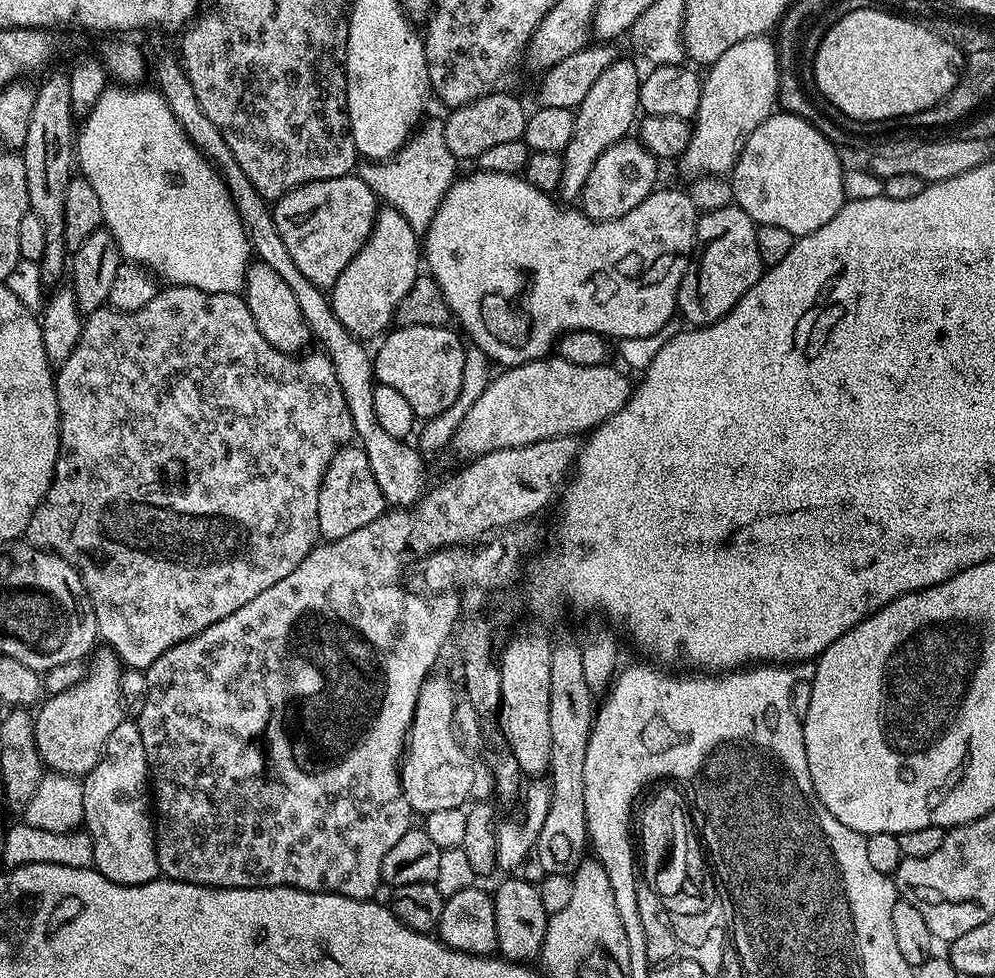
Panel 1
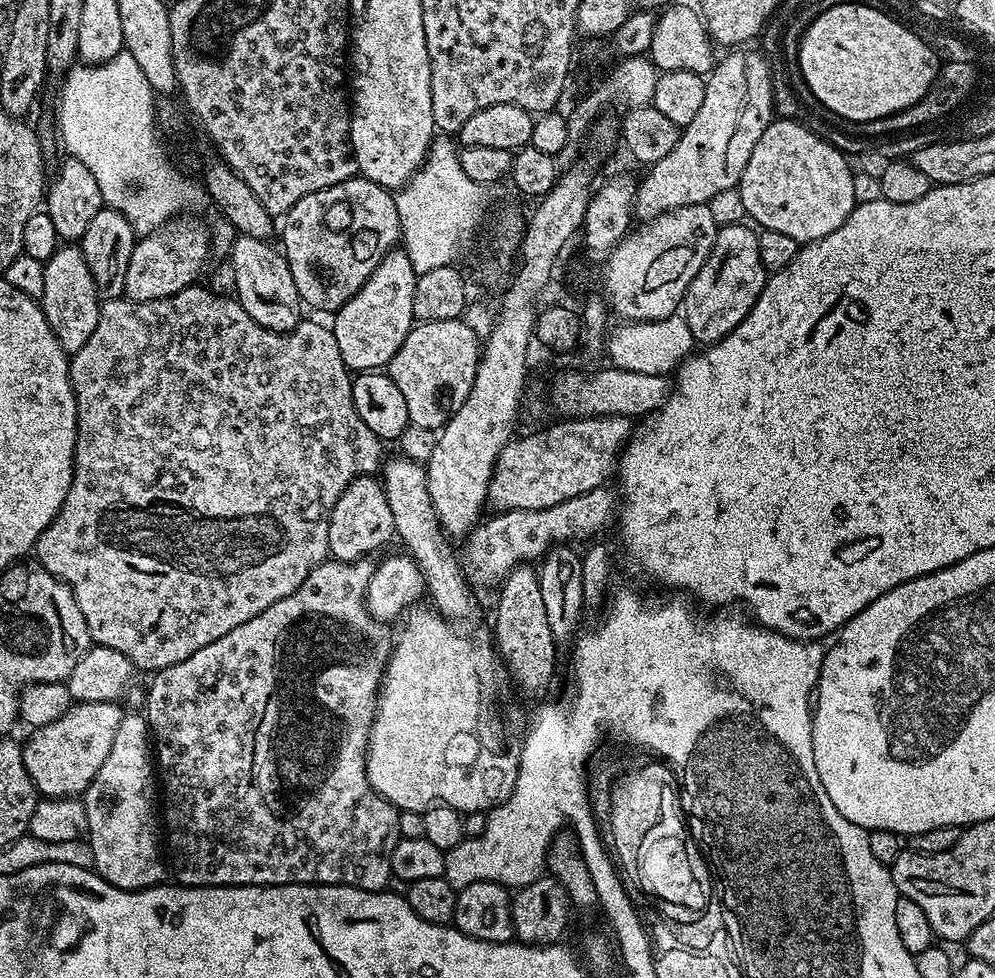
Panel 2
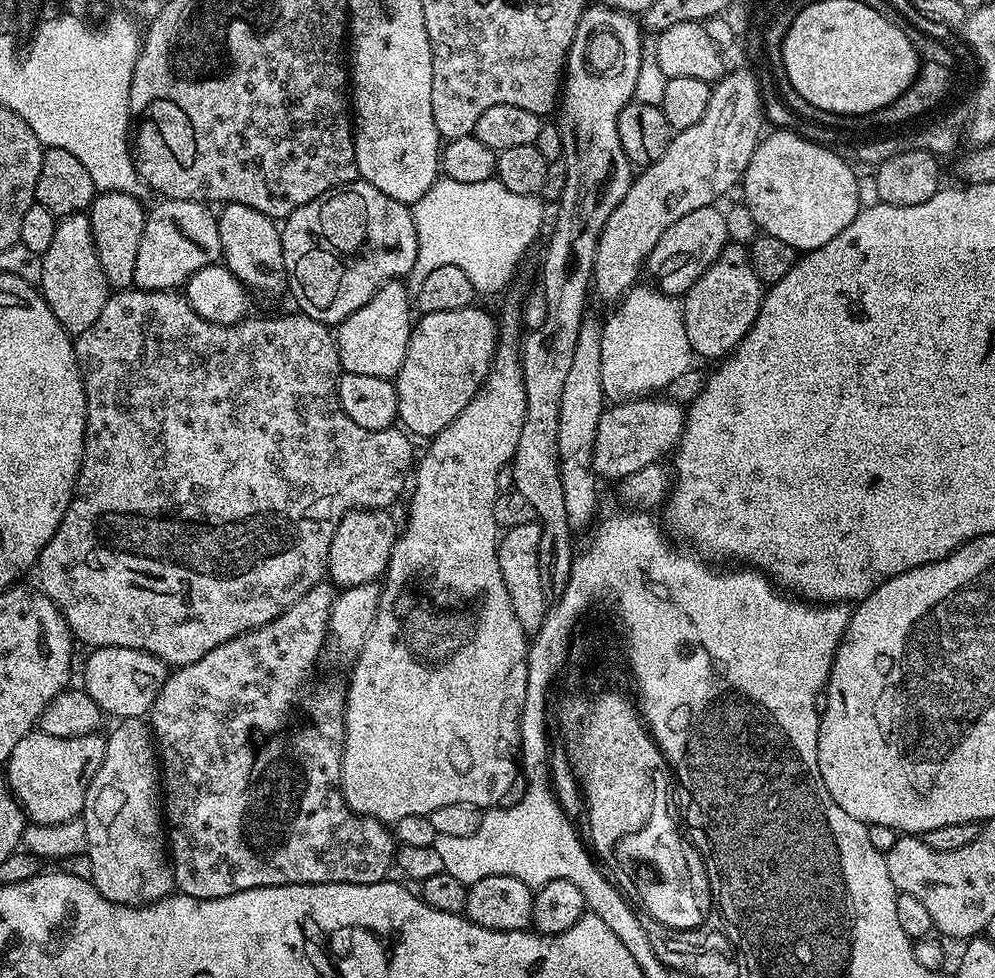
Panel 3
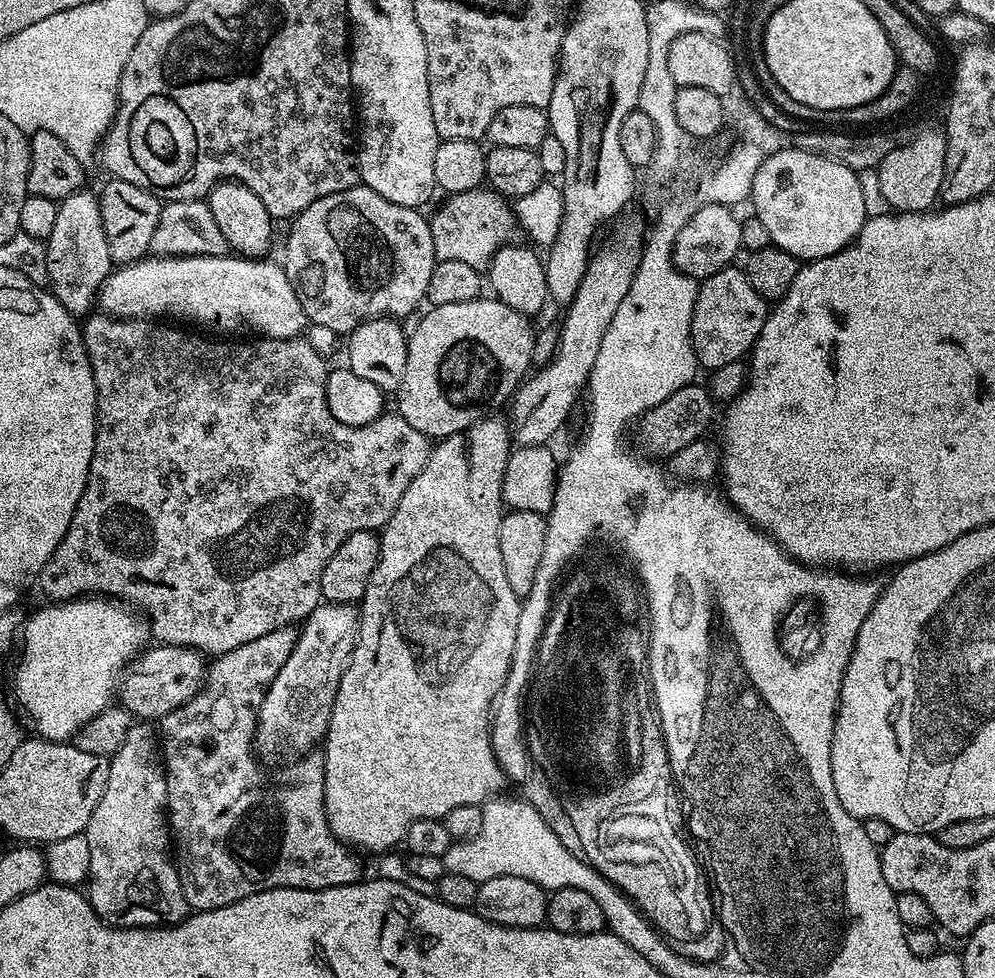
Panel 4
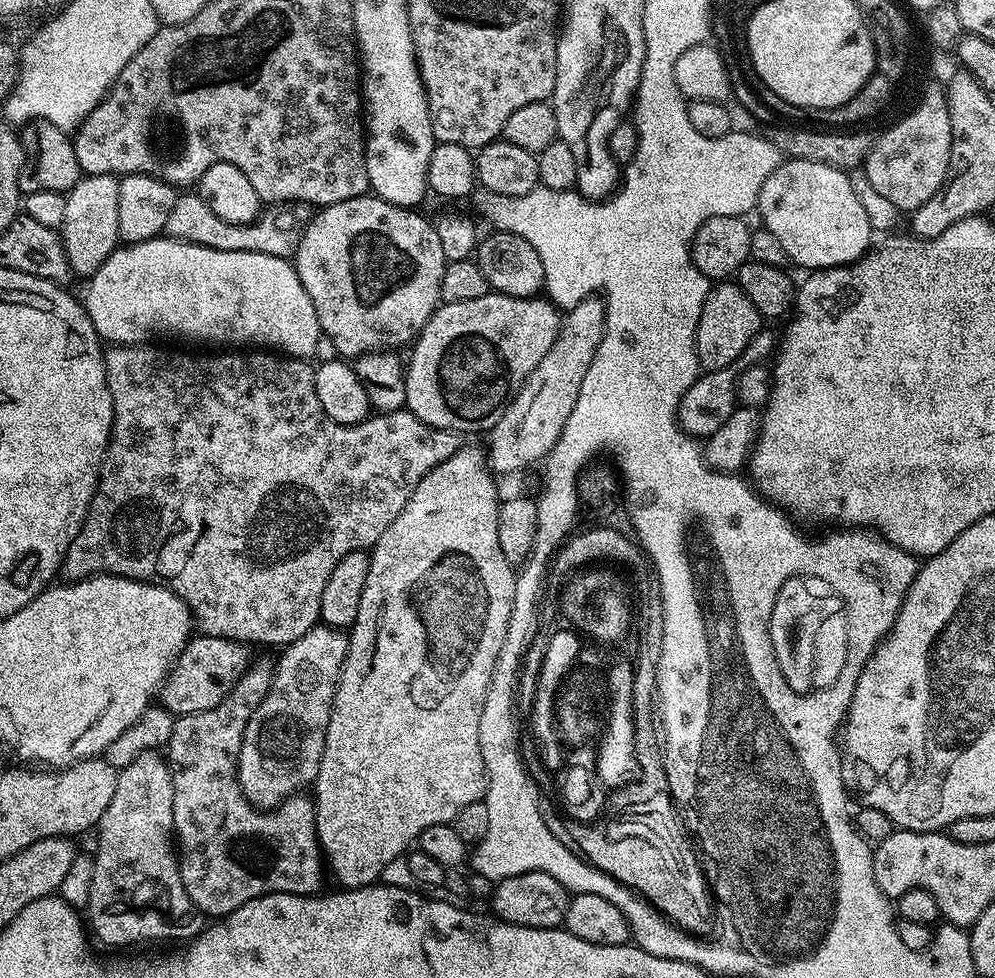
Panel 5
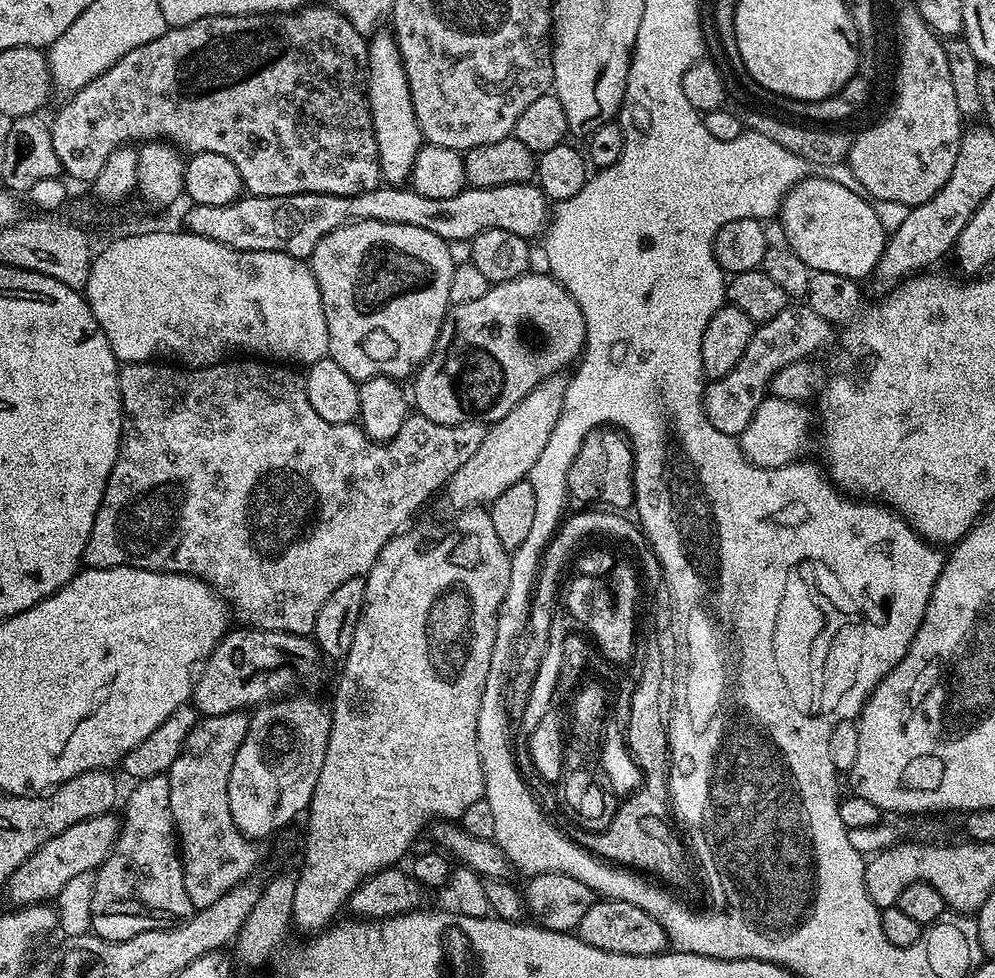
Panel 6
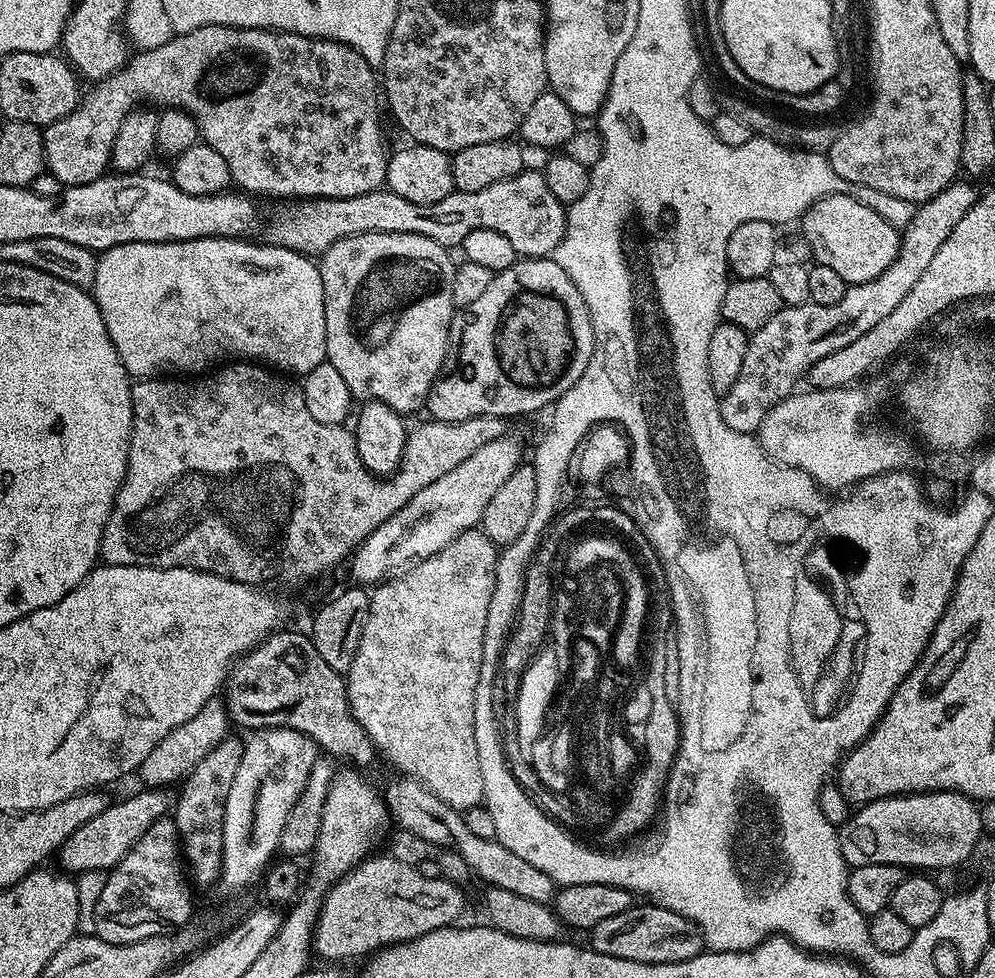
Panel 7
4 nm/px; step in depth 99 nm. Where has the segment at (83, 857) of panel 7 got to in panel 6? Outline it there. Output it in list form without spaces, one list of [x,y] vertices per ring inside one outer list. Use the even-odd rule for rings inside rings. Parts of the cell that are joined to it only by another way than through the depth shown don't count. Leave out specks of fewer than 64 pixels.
[[[107,812],[98,818],[86,818],[86,822],[78,822],[78,826],[70,826],[70,830],[62,830],[55,838],[50,838],[14,874],[10,874],[6,891],[8,891],[9,905],[23,906],[25,904],[43,904],[55,901],[56,895],[77,874],[95,872],[106,862],[106,858],[112,852],[116,839],[120,833],[122,823],[119,815]]]

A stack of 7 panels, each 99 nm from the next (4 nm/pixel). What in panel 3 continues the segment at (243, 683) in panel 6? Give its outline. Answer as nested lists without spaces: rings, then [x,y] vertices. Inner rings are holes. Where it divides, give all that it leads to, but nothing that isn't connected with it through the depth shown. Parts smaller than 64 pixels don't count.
[[[106,646],[92,648],[88,661],[84,664],[83,691],[94,698],[101,713],[108,712],[115,718],[130,716],[147,717],[151,713],[154,702],[168,681],[169,665],[162,663],[156,656],[142,650],[134,650],[126,646]]]

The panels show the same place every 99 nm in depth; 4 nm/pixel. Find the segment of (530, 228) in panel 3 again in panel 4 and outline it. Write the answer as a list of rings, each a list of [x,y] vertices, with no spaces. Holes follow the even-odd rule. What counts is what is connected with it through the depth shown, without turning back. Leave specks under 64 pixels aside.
[[[483,187],[449,195],[436,213],[431,213],[432,237],[437,260],[457,260],[483,269],[492,256],[517,239],[516,213],[505,197]]]

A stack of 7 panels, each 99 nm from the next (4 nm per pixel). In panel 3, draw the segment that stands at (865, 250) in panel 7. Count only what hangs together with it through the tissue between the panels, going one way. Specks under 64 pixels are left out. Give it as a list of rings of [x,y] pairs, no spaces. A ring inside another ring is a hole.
[[[772,130],[769,133],[761,139],[750,158],[750,166],[746,166],[744,171],[743,203],[747,204],[757,229],[763,235],[782,238],[782,242],[790,242],[790,246],[801,253],[826,246],[826,242],[842,234],[842,230],[846,230],[846,226],[850,226],[860,212],[857,173],[852,173],[851,166],[823,143],[810,140],[798,132]]]

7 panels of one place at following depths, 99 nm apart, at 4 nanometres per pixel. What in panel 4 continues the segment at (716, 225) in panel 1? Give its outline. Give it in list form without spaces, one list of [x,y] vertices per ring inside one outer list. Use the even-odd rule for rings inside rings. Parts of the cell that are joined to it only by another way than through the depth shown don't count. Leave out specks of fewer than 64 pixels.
[[[729,266],[699,281],[690,322],[697,365],[701,369],[711,370],[730,366],[730,362],[735,360],[744,360],[756,345],[769,311],[769,301],[763,300],[758,290],[750,286],[750,278],[744,273],[743,267]]]

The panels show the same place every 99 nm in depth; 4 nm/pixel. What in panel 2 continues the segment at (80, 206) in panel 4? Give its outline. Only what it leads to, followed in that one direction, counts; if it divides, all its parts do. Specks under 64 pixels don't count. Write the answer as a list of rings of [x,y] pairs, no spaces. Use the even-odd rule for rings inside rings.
[[[65,243],[56,249],[56,253],[49,260],[44,261],[42,294],[38,303],[50,330],[54,330],[54,338],[58,338],[58,346],[62,346],[64,352],[71,354],[82,350],[82,346],[86,346],[86,338],[90,338],[90,334],[94,334],[94,326],[98,326],[98,314],[102,301],[96,292],[94,278],[90,278],[90,266],[86,266],[86,258],[82,258],[82,250],[75,243]]]

